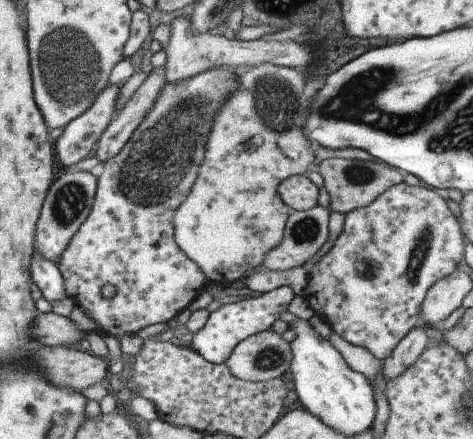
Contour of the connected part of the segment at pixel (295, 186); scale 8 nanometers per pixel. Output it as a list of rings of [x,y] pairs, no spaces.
[[[295,175],[285,178],[277,188],[278,196],[291,211],[308,210],[317,204],[318,188],[307,175]]]

